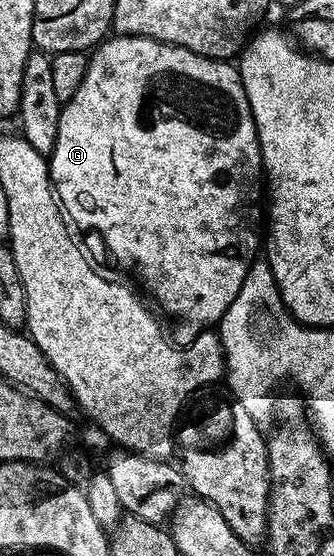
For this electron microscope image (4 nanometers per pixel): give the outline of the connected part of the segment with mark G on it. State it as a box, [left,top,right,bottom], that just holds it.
[48,34,263,344]

